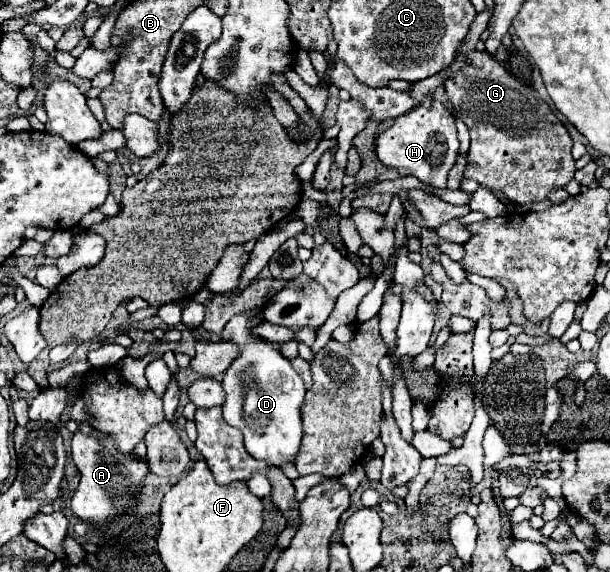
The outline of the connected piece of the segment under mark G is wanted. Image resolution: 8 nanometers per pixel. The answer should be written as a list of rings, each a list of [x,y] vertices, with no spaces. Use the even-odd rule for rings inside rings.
[[[471,52],[463,62],[463,70],[445,82],[445,90],[455,106],[455,114],[469,126],[471,148],[465,178],[477,180],[489,190],[501,190],[515,204],[529,204],[545,200],[555,188],[563,188],[575,174],[575,160],[571,156],[571,136],[559,122],[553,110],[537,96],[531,86],[517,84],[517,80],[487,52]]]

